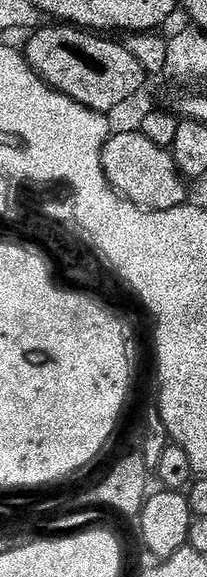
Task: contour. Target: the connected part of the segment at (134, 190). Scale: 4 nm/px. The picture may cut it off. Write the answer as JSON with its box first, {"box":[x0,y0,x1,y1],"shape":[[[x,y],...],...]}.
{"box":[100,130,189,211],"shape":[[[139,130],[113,134],[100,160],[104,163],[104,176],[108,182],[134,206],[143,207],[145,211],[169,211],[185,206],[189,184],[177,171],[171,150],[156,147],[154,141],[141,135]]]}

